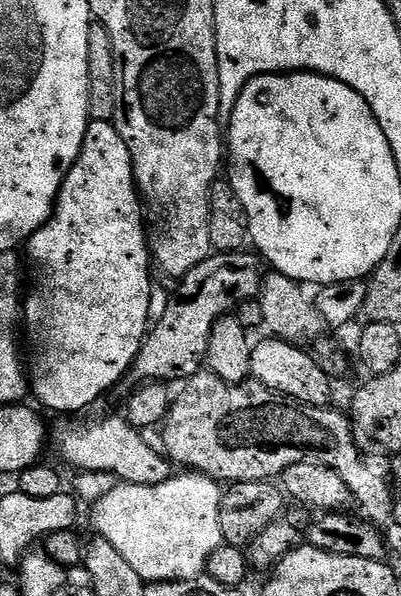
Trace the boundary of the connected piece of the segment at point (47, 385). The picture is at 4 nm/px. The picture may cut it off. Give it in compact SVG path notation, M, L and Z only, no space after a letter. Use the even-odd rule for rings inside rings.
M91 120L84 134L84 142L80 154L74 165L68 170L64 182L58 191L58 201L54 204L54 213L50 215L46 225L30 237L24 251L30 255L30 268L34 271L34 289L30 297L24 300L24 336L30 339L30 344L38 353L34 361L28 364L28 384L35 396L46 408L54 412L82 412L90 408L109 388L114 388L129 373L134 365L138 351L142 349L142 342L146 338L150 320L150 268L152 257L146 242L146 225L144 223L144 209L138 194L138 186L134 183L134 163L128 154L128 146L124 146L124 138L114 129L109 120Z

